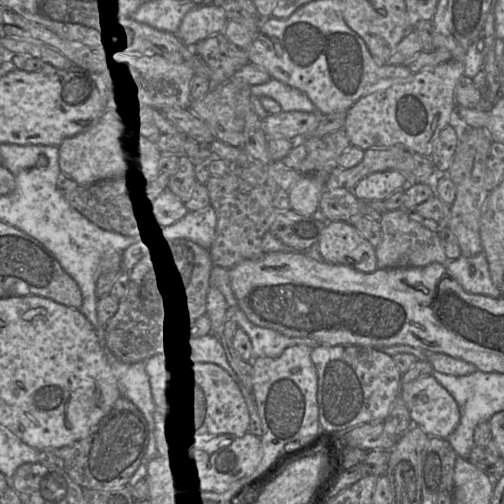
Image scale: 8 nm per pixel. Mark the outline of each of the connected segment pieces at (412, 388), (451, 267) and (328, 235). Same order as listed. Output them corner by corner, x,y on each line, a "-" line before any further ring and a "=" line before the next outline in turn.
432,375
402,383
399,397
407,406
414,424
429,436
447,439
459,424
460,410
457,402
=
483,251
471,257
460,256
458,259
447,260
445,267
466,292
494,298
502,296
500,289
492,283
=
327,221
316,245
326,262
366,273
378,269
375,247
348,222

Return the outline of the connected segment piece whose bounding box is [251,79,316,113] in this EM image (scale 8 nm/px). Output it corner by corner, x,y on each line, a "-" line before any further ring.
270,79
263,84
252,85
251,95
274,99
281,106
282,111
316,112
315,105
304,92
275,79

